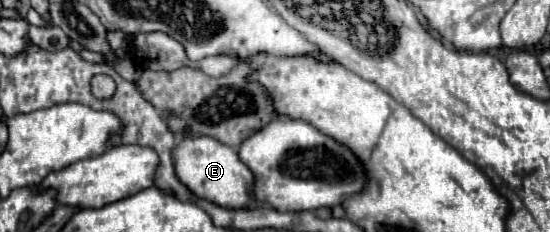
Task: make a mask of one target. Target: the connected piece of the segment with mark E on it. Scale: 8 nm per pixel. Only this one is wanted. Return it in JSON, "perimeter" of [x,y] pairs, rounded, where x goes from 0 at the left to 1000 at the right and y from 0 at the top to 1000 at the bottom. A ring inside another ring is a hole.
{"perimeter":[[[336,591],[325,608],[315,642],[315,694],[318,694],[318,746],[325,780],[358,849],[376,858],[384,875],[395,875],[402,892],[416,901],[438,901],[453,892],[460,866],[456,789],[464,789],[460,746],[438,703],[431,659],[387,591]]]}

